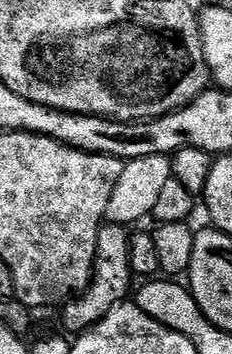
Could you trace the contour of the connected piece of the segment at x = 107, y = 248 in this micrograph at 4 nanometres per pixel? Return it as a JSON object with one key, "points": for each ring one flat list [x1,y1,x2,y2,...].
{"points":[[102,226,97,238,97,256,93,262,93,276,89,287,76,299,70,299,68,303,64,304,63,310,60,312,60,314,62,313,61,319,65,322,66,329,64,328,64,330,66,332,80,333,89,330,99,321,103,321,103,317,107,317,107,313,111,313,111,309,115,309,120,303,126,302,130,298,135,276,129,260,129,236,130,232,124,227]]}

